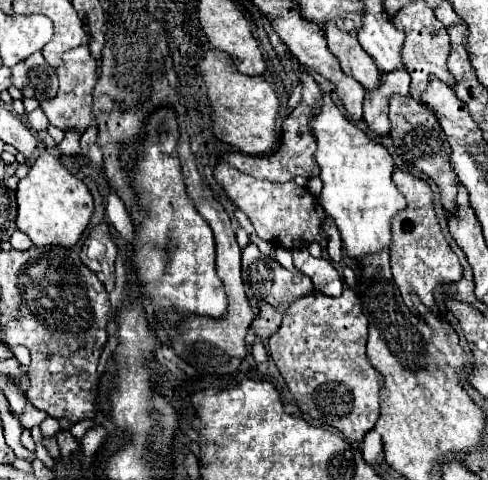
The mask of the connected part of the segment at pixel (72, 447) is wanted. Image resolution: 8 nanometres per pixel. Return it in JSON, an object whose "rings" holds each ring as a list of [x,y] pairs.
{"rings":[[[62,431],[62,433],[58,433],[58,445],[60,445],[60,453],[62,453],[62,457],[68,459],[68,457],[76,451],[78,441],[76,441],[68,431]]]}

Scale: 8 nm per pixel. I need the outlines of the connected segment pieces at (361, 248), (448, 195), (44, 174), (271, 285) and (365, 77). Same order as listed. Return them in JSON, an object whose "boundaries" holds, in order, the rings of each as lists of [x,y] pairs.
{"boundaries":[[[[324,95],[322,111],[312,119],[312,131],[318,141],[316,161],[324,183],[318,203],[336,221],[348,257],[362,259],[390,249],[392,219],[406,207],[406,199],[392,183],[394,163],[388,149],[368,139],[362,129],[352,125],[334,105],[330,95]]],[[[394,95],[394,99],[390,99],[390,121],[392,121],[390,137],[394,141],[394,147],[396,147],[396,153],[400,155],[400,159],[408,167],[424,173],[438,185],[444,209],[454,215],[456,213],[456,193],[458,193],[460,181],[450,165],[450,143],[438,123],[438,119],[434,119],[434,115],[422,103],[414,101],[410,95],[406,95],[406,97]]],[[[48,151],[40,153],[40,157],[32,163],[28,175],[20,179],[16,189],[18,201],[18,217],[16,227],[26,233],[34,245],[64,245],[72,247],[82,237],[84,229],[92,217],[92,195],[88,187],[74,177],[58,157]]],[[[250,243],[246,249],[242,249],[242,275],[244,275],[244,285],[246,285],[246,295],[248,299],[258,307],[258,317],[252,321],[254,333],[258,337],[270,337],[278,331],[282,315],[286,311],[286,307],[302,297],[308,295],[314,287],[312,281],[306,275],[294,275],[288,269],[284,269],[278,261],[274,261],[272,257],[266,257],[260,253],[260,249]]],[[[328,23],[326,41],[328,41],[328,49],[334,53],[334,57],[338,59],[338,63],[346,75],[354,77],[368,91],[374,91],[382,85],[378,67],[374,67],[374,61],[370,59],[370,55],[366,55],[366,51],[362,51],[356,37],[352,37],[350,33],[338,31],[334,27],[334,23]]]]}

